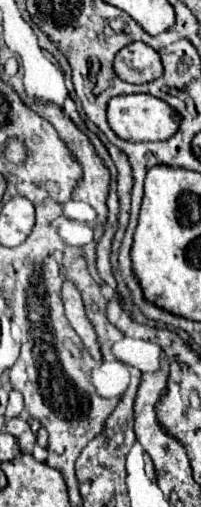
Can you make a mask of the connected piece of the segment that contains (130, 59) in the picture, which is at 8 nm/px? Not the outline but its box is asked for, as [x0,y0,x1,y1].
[116,42,164,84]

